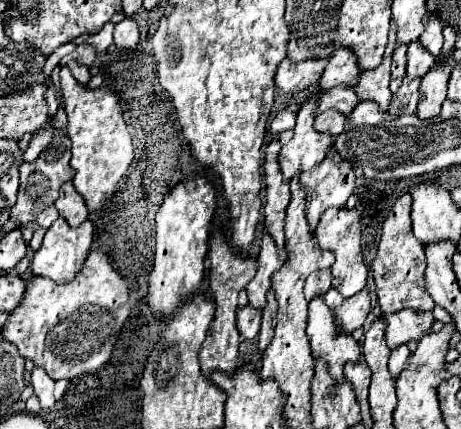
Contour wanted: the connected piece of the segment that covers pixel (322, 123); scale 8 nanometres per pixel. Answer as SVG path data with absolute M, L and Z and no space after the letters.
M327 110L323 114L317 114L315 116L315 130L317 132L327 132L327 134L339 134L343 130L343 122L345 122L345 116L337 110Z

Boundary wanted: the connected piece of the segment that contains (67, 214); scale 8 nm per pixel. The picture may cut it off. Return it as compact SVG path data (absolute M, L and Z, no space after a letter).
M65 182L65 184L61 186L61 194L59 194L59 198L55 200L55 208L59 210L59 216L65 218L67 224L73 226L73 228L79 226L81 222L85 222L87 216L89 216L87 208L85 208L85 204L83 204L81 194L77 194L77 190L73 188L71 182Z

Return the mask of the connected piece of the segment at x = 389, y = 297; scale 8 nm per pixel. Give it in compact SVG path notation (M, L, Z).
M403 194L389 212L387 220L383 222L377 258L371 264L371 276L375 280L381 312L393 314L403 308L413 308L419 312L433 310L435 304L433 300L429 300L429 294L423 288L425 286L423 272L425 272L425 248L411 232L411 196Z

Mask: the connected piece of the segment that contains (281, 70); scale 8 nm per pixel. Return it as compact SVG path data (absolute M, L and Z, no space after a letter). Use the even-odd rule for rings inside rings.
M287 58L277 66L275 86L285 94L313 90L317 86L319 76L323 74L327 60L305 60L305 62L289 62Z

